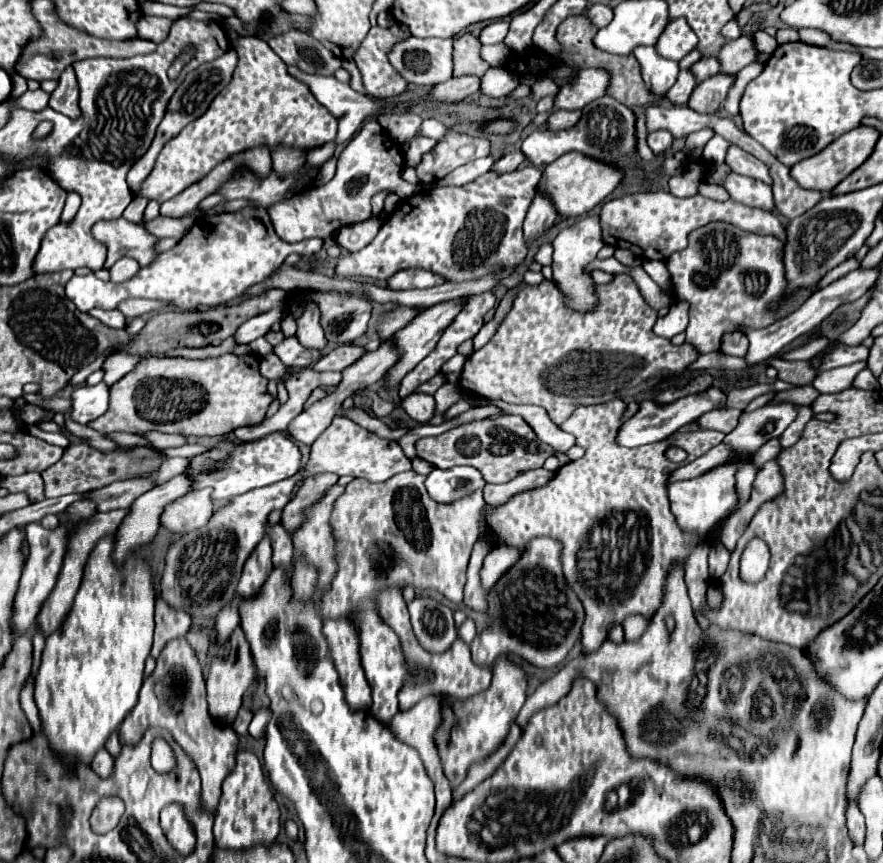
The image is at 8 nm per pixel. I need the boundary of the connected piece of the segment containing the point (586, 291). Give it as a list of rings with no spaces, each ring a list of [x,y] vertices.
[[[586,216],[578,222],[574,222],[572,226],[564,228],[552,242],[552,246],[554,246],[554,264],[552,264],[554,280],[558,282],[558,288],[568,296],[568,302],[570,302],[570,306],[574,306],[574,310],[590,310],[594,306],[594,288],[592,288],[594,282],[584,272],[584,266],[596,258],[596,254],[600,252],[600,248],[604,244],[606,242],[602,238],[602,226],[600,226],[598,216]]]

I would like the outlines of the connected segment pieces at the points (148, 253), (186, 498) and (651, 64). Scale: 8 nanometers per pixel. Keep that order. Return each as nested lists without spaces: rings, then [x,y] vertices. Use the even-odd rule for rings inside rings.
[[[124,218],[116,220],[102,220],[92,226],[94,240],[102,242],[110,257],[107,257],[104,269],[109,270],[116,260],[122,256],[136,258],[140,266],[150,264],[150,258],[154,258],[154,244],[158,238],[150,236],[142,224],[132,224]]]
[[[198,490],[188,492],[182,498],[174,500],[166,510],[162,512],[162,524],[170,532],[176,532],[180,536],[198,530],[210,522],[210,516],[214,512],[210,490]]]
[[[640,46],[638,50],[634,50],[634,56],[640,62],[642,80],[650,90],[650,94],[662,98],[676,82],[676,76],[680,72],[678,62],[660,58],[654,46]]]

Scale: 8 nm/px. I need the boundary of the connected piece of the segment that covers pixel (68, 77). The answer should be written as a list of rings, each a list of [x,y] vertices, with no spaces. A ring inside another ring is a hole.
[[[66,68],[60,76],[60,84],[58,88],[52,92],[52,98],[48,102],[50,108],[54,108],[60,114],[78,118],[82,116],[82,110],[78,106],[78,82],[74,76],[72,68]]]

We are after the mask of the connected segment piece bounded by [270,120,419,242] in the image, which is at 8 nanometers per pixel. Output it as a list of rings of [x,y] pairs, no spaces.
[[[368,120],[362,128],[352,136],[350,142],[342,148],[338,156],[336,176],[322,186],[310,190],[310,194],[302,194],[302,198],[294,198],[294,202],[278,202],[270,208],[270,220],[276,222],[276,234],[286,242],[300,242],[306,238],[328,238],[338,228],[356,224],[370,218],[370,198],[382,190],[394,192],[402,199],[409,198],[419,192],[419,184],[410,184],[400,178],[402,158],[396,154],[394,144],[388,134],[376,120]]]

